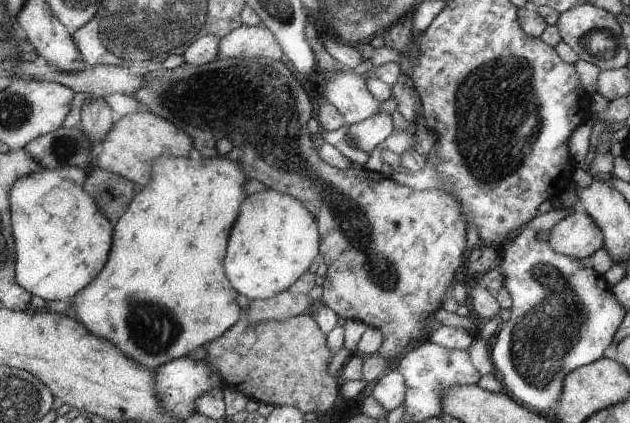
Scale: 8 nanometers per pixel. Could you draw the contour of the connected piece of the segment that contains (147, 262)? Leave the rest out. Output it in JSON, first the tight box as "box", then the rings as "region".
{"box":[69,156,247,370],"region":[[[155,156],[155,178],[151,178],[151,186],[145,186],[145,192],[135,194],[123,216],[113,224],[115,242],[111,242],[107,266],[103,266],[99,278],[69,300],[79,324],[97,338],[123,350],[127,358],[145,370],[159,370],[159,366],[189,356],[191,350],[227,334],[239,320],[239,304],[235,302],[239,292],[231,288],[227,274],[223,274],[221,260],[229,228],[239,214],[239,206],[243,206],[243,200],[247,198],[243,194],[245,184],[247,174],[225,156],[199,162],[175,156]]]}

